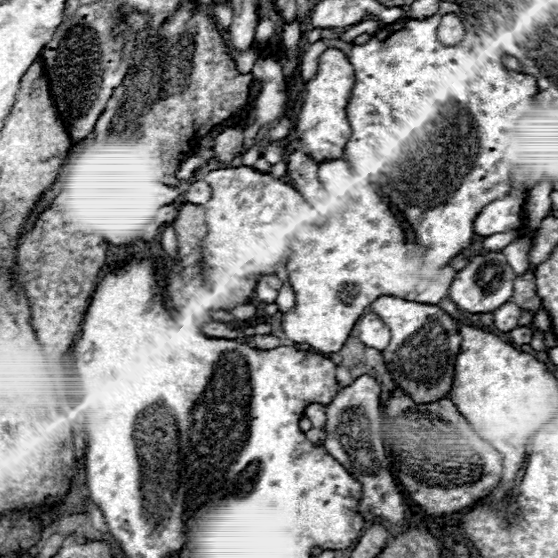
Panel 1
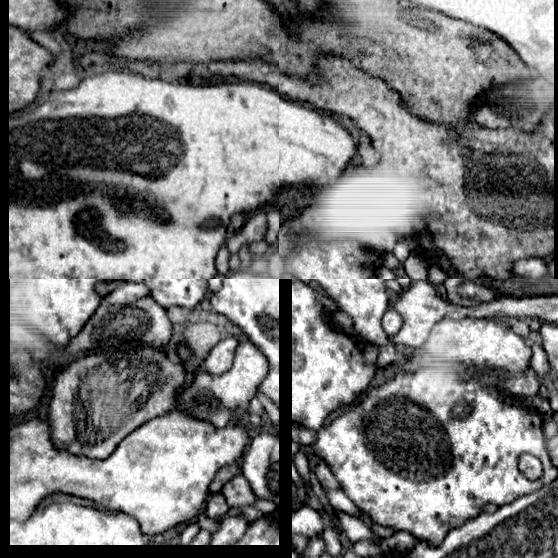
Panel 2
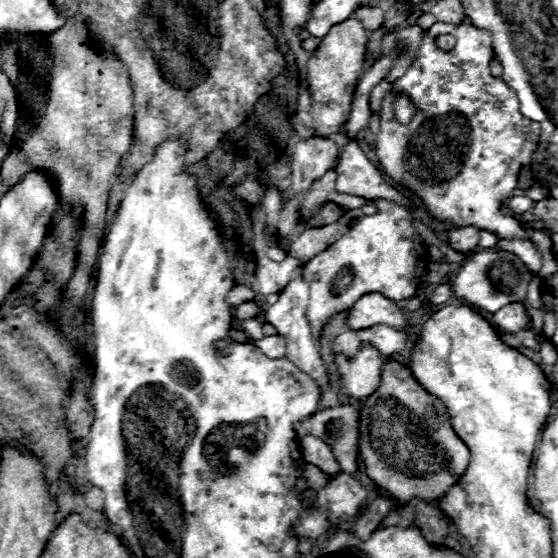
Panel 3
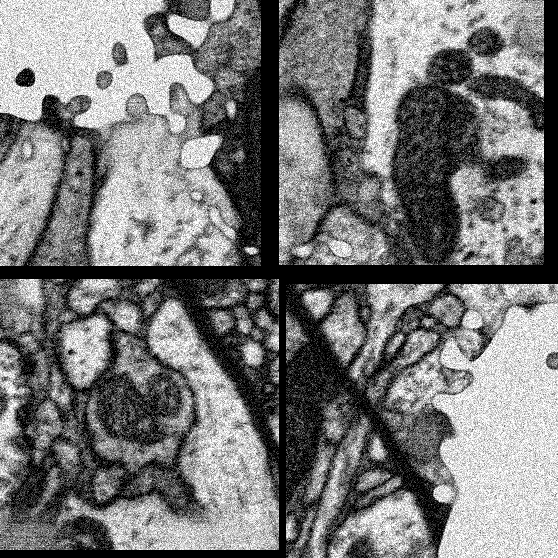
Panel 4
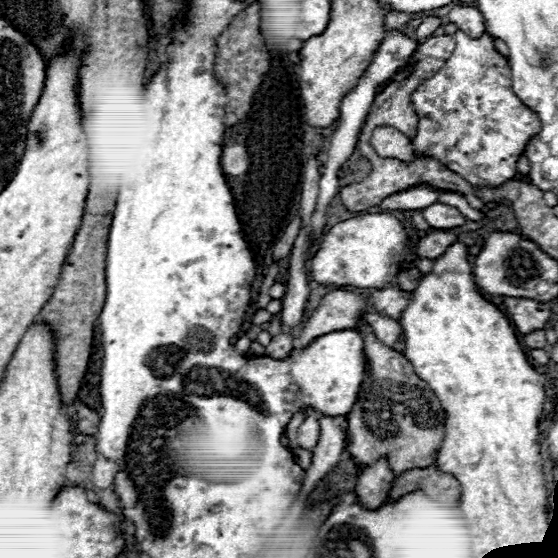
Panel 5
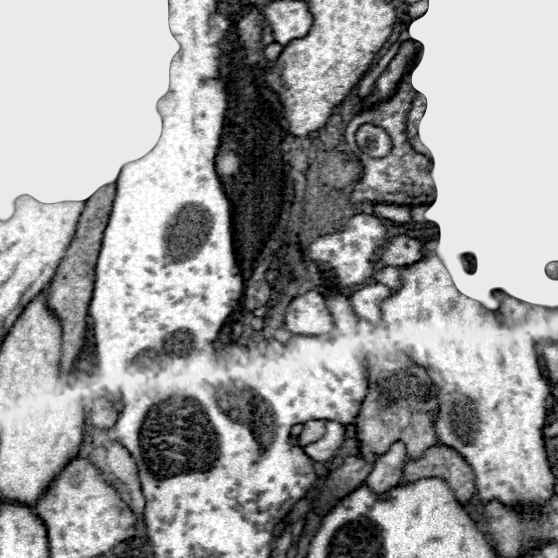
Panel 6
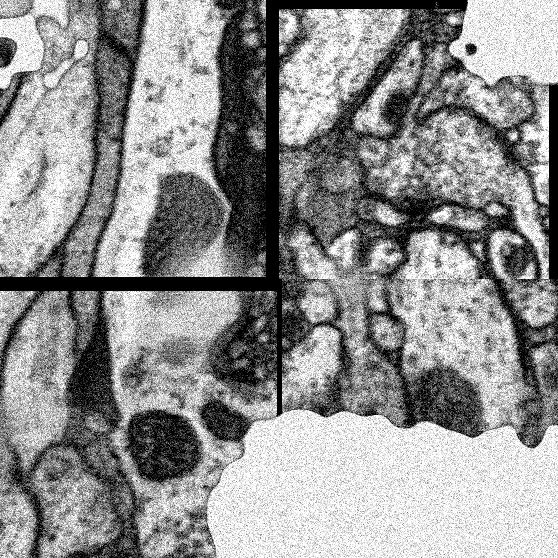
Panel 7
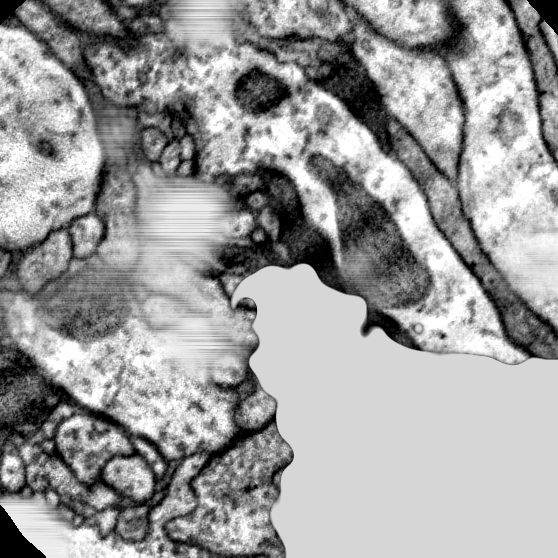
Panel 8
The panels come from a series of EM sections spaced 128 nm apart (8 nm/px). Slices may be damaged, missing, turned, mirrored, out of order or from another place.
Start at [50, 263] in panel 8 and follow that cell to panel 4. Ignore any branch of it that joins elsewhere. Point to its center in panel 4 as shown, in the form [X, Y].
[152, 478]

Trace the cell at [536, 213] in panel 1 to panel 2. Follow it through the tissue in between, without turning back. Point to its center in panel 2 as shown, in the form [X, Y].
[307, 522]

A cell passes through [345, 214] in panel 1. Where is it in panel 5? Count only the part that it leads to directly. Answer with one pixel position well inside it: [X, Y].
[367, 252]

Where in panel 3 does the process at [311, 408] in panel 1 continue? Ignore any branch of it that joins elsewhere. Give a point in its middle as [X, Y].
[315, 451]

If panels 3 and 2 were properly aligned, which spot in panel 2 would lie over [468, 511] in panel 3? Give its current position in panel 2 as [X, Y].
[47, 443]

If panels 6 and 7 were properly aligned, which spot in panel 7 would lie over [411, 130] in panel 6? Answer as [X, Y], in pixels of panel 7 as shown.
[412, 136]

